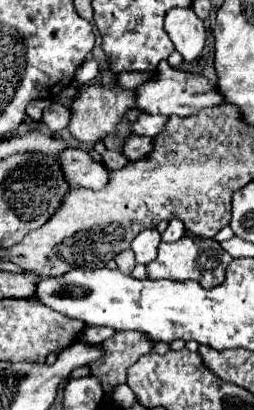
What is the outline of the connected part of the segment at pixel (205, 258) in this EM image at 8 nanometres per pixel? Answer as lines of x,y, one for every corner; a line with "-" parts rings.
184,236
174,244
160,244
158,246
158,256
154,262
146,266
148,278
150,280
196,280
204,288
214,288
224,280
224,270
232,262
232,258
220,248
216,240
206,240
206,238
194,238
194,236

